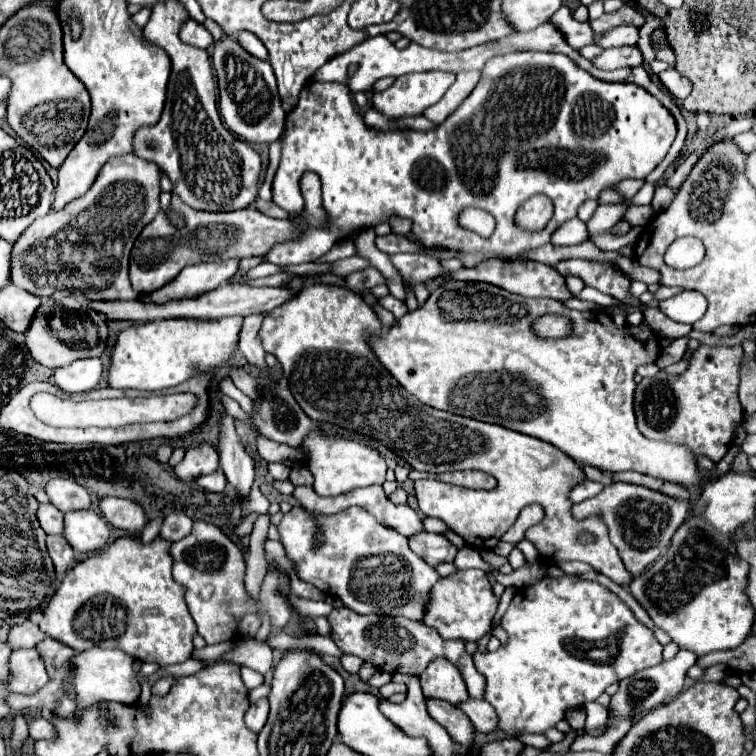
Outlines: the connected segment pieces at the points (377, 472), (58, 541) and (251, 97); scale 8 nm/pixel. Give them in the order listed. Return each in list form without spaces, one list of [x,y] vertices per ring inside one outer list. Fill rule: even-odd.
[[[312,432],[304,440],[302,446],[310,454],[308,468],[312,470],[314,478],[316,478],[316,492],[320,496],[338,496],[338,494],[348,492],[352,488],[384,484],[386,462],[376,450],[372,450],[364,444],[358,444],[354,440],[332,438],[328,434],[320,434],[320,432]]]
[[[50,534],[46,536],[46,548],[56,566],[56,574],[62,576],[74,564],[74,550],[62,536],[50,536]]]
[[[228,36],[214,44],[212,64],[220,88],[220,114],[230,132],[246,142],[274,142],[280,138],[286,124],[286,114],[280,106],[276,78],[266,60],[254,58],[236,38]]]

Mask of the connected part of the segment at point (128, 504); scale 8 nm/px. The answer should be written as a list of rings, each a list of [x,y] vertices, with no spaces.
[[[102,496],[98,500],[98,506],[100,506],[100,514],[104,516],[104,520],[110,526],[128,530],[132,534],[142,532],[142,528],[148,522],[142,506],[136,504],[136,502],[132,502],[132,500],[114,498],[114,496]]]

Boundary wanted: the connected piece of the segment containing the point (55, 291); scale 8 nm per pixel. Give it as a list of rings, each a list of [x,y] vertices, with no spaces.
[[[134,154],[112,156],[100,170],[92,188],[78,200],[70,202],[58,212],[50,212],[30,224],[26,232],[12,244],[10,260],[10,282],[18,288],[26,288],[36,296],[84,296],[88,300],[136,300],[138,294],[132,290],[128,278],[128,258],[134,240],[142,228],[154,220],[160,210],[160,176],[156,164],[140,160]]]

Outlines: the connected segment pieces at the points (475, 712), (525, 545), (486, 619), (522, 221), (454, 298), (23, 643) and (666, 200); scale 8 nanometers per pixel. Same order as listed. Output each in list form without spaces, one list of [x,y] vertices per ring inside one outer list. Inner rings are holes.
[[[468,698],[468,700],[462,702],[458,708],[460,708],[462,712],[466,712],[466,716],[470,718],[470,722],[474,724],[474,728],[476,728],[478,732],[490,734],[490,732],[498,730],[496,712],[494,712],[494,708],[492,708],[486,700]]]
[[[520,540],[520,542],[516,544],[516,548],[520,548],[520,550],[522,550],[522,554],[526,556],[526,562],[530,562],[530,564],[534,564],[534,562],[538,562],[538,560],[540,560],[540,556],[536,554],[536,548],[534,548],[530,542]]]
[[[458,570],[458,574],[440,578],[432,588],[430,604],[426,608],[424,624],[436,628],[438,634],[446,640],[478,642],[492,630],[492,618],[498,610],[498,598],[492,592],[492,584],[482,570]]]
[[[532,196],[518,209],[516,224],[530,232],[542,230],[553,216],[554,207],[546,196]]]
[[[450,280],[444,282],[442,286],[438,286],[430,298],[426,300],[426,304],[410,314],[406,314],[404,318],[398,320],[396,326],[392,326],[388,330],[386,336],[380,336],[380,340],[372,342],[374,354],[378,356],[378,360],[390,368],[390,372],[394,374],[396,380],[400,380],[400,384],[414,394],[420,402],[438,408],[438,410],[446,410],[458,416],[468,416],[474,420],[482,420],[482,422],[492,422],[492,424],[500,424],[504,428],[546,440],[548,444],[554,444],[558,450],[562,450],[564,454],[568,454],[574,462],[580,464],[590,464],[596,466],[600,470],[606,472],[622,472],[622,470],[636,470],[642,474],[650,474],[650,476],[658,476],[662,480],[672,480],[678,484],[684,484],[688,488],[692,488],[698,482],[700,470],[696,468],[696,456],[690,452],[690,448],[678,446],[678,444],[668,444],[668,442],[658,442],[658,440],[648,440],[640,434],[640,430],[636,428],[636,416],[634,416],[634,372],[640,364],[648,364],[648,362],[656,362],[660,348],[658,348],[658,338],[654,336],[654,332],[650,330],[650,326],[638,326],[632,330],[632,326],[626,326],[626,330],[618,330],[612,322],[612,318],[604,312],[578,312],[578,310],[570,310],[566,308],[562,302],[552,300],[552,298],[524,298],[518,294],[510,294],[504,288],[498,288],[494,284],[484,284],[484,282],[458,282],[458,280]],[[542,314],[562,314],[574,320],[574,334],[562,340],[542,340],[538,336],[532,334],[530,324],[534,318],[542,316]]]
[[[30,620],[22,622],[22,624],[14,624],[8,632],[8,640],[6,644],[10,644],[10,650],[14,648],[32,648],[36,642],[44,640],[46,634]]]
[[[658,184],[656,194],[654,194],[654,200],[652,200],[652,208],[654,208],[656,212],[666,210],[666,208],[670,206],[670,202],[674,200],[676,194],[678,194],[678,192],[676,192],[674,188],[670,188],[670,186],[666,186],[666,184]]]

